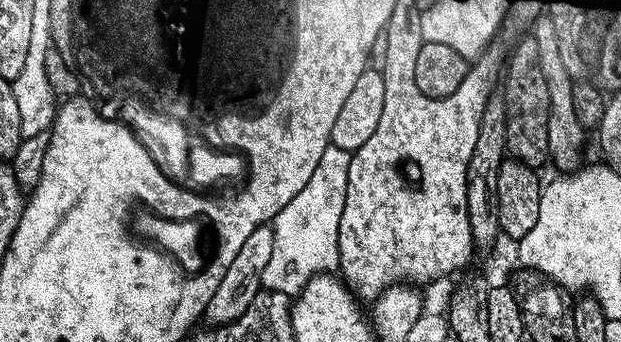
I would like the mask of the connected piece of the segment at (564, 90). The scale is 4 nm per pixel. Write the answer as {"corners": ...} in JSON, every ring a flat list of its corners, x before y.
{"corners":[[542,16,532,23,531,36,539,47,539,68,543,68,543,76,549,89,549,158,561,172,573,172,582,165,581,145,587,137,585,127,579,124,579,116,575,116,575,80,563,65,563,56,559,56,559,36,552,17]]}

